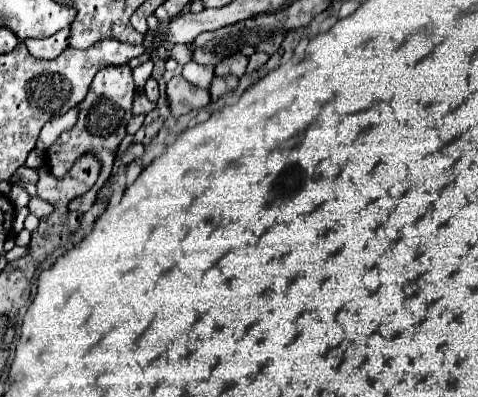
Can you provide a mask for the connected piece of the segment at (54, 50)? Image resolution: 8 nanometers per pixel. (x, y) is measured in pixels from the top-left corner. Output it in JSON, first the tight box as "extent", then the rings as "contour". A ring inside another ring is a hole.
{"extent":[22,27,70,59],"contour":[[[70,27],[54,33],[48,39],[24,39],[22,43],[28,47],[30,55],[38,59],[54,59],[58,57],[66,47],[68,47],[68,37],[70,37]]]}

